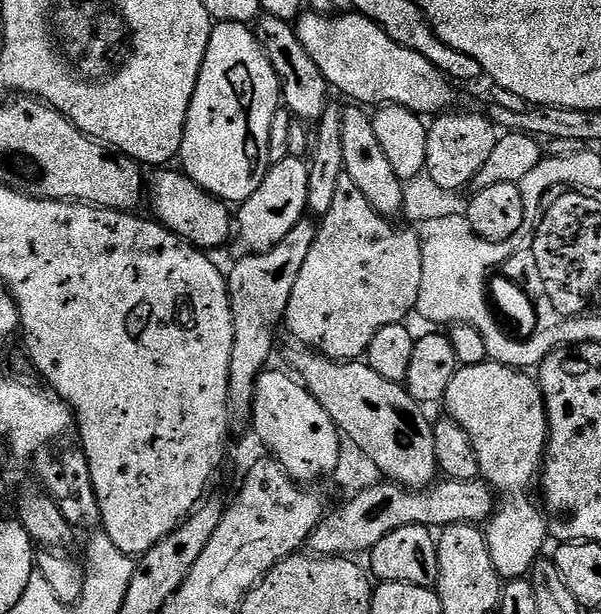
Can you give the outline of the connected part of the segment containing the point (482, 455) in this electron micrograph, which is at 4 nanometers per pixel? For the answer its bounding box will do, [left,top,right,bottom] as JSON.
[442,359,549,582]

